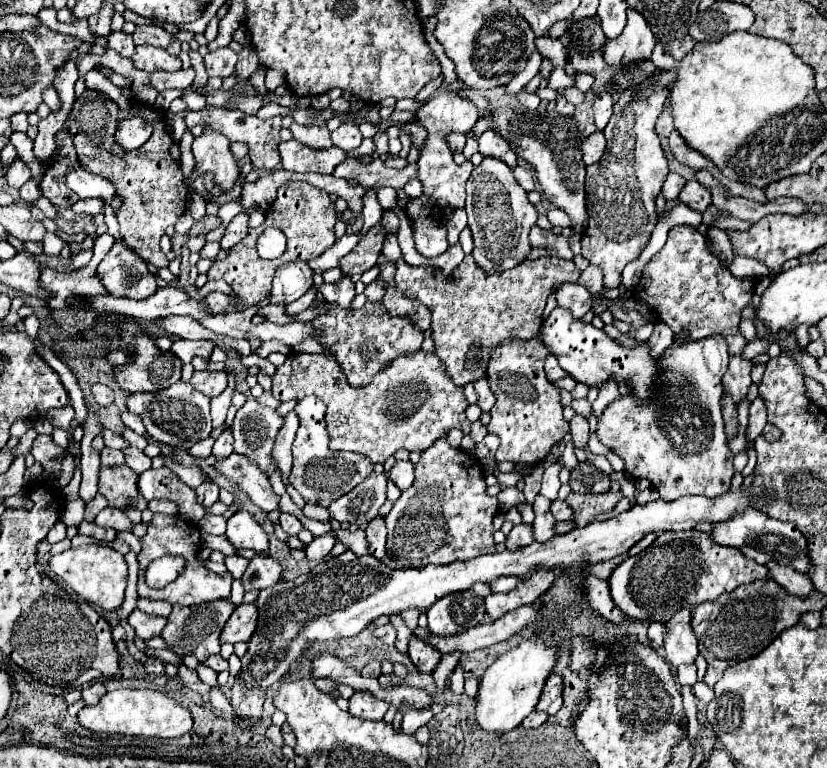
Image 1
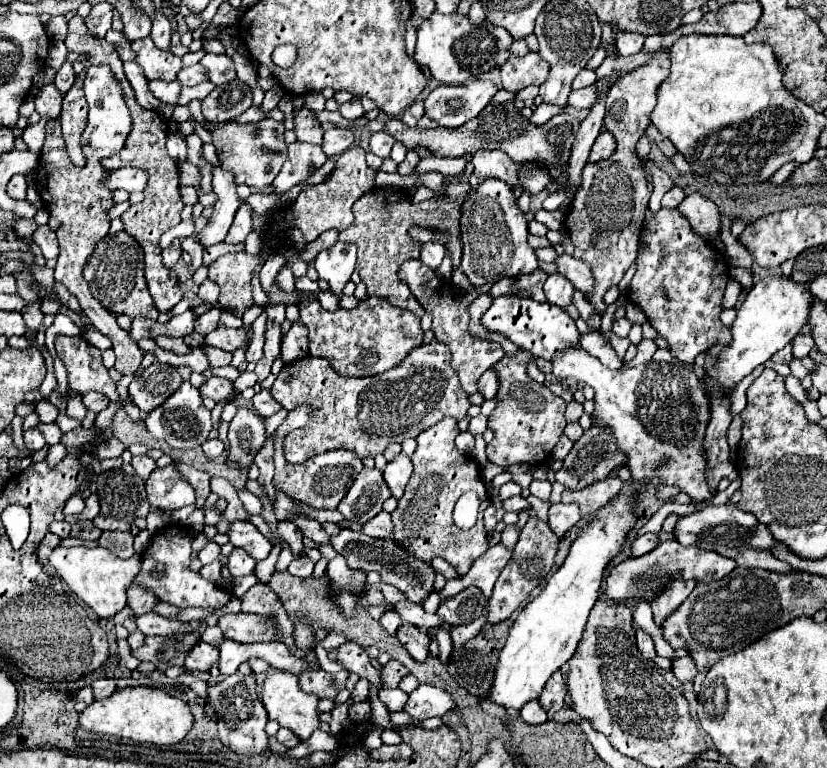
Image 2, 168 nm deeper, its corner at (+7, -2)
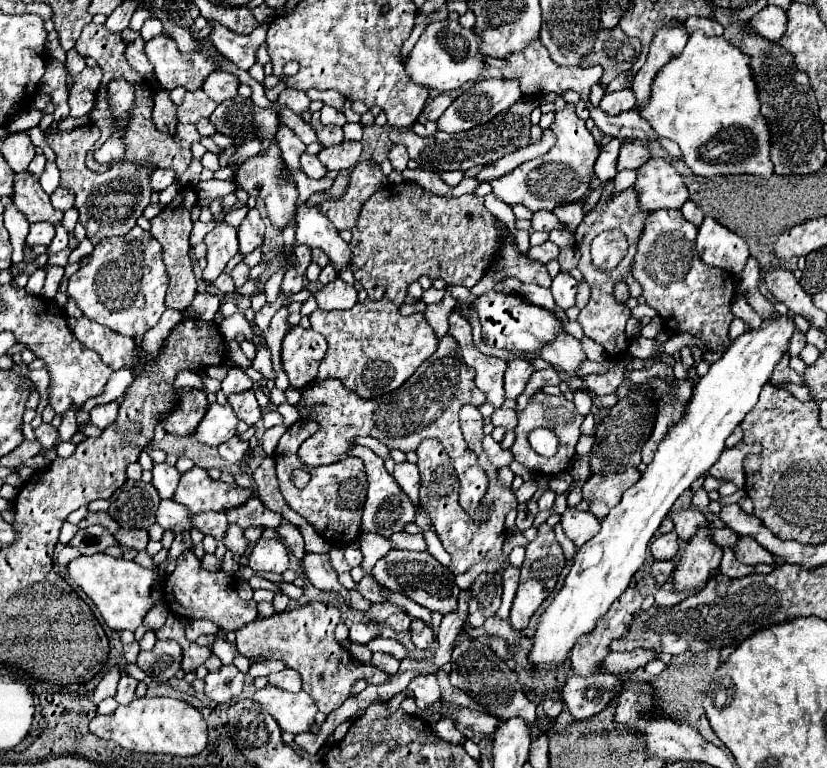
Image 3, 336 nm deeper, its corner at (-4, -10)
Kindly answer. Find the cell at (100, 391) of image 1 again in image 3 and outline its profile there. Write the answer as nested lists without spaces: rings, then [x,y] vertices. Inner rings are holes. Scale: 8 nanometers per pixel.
[[[112,401],[112,403],[106,403],[106,405],[98,405],[90,411],[90,417],[92,417],[92,423],[100,429],[106,429],[110,423],[116,421],[118,417],[118,403]]]

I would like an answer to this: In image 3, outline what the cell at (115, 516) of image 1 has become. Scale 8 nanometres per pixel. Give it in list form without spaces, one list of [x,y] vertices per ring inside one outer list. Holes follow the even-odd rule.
[[[118,529],[114,533],[116,541],[128,549],[136,549],[136,551],[142,551],[146,549],[150,537],[148,537],[148,531],[134,531],[134,529]]]

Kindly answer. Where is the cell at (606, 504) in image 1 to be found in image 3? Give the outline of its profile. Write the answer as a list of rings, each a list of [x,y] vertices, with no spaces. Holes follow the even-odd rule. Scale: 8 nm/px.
[[[628,467],[626,471],[620,471],[620,473],[592,475],[582,487],[584,499],[592,501],[590,511],[598,519],[606,517],[608,511],[620,503],[626,487],[632,487],[638,481],[638,475],[640,475],[640,471],[636,467]]]

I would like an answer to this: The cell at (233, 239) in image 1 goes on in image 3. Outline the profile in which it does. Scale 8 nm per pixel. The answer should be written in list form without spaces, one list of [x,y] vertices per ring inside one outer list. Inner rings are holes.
[[[250,209],[244,221],[238,227],[238,239],[240,239],[240,251],[252,253],[256,247],[264,243],[264,221],[258,213],[258,209]]]

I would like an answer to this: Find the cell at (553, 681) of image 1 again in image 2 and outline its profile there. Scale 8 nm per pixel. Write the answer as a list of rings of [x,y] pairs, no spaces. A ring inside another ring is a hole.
[[[555,671],[551,675],[551,679],[547,681],[541,697],[539,697],[539,703],[541,707],[551,715],[555,711],[559,711],[563,707],[563,697],[565,697],[565,681],[563,681],[563,675],[561,671]]]

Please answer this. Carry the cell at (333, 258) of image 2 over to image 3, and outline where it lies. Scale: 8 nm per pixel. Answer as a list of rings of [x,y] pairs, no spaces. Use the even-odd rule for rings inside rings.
[[[298,205],[296,221],[296,246],[305,244],[310,247],[322,247],[328,253],[330,261],[336,265],[336,269],[350,265],[348,243],[342,241],[336,227],[328,221],[326,215],[320,213],[318,205]]]

